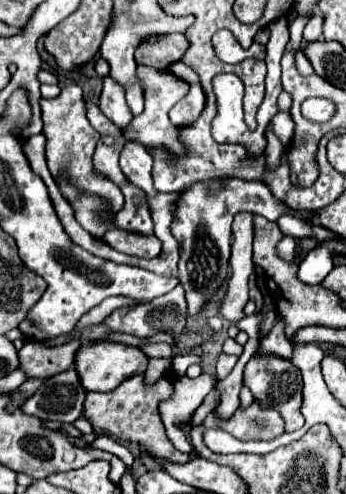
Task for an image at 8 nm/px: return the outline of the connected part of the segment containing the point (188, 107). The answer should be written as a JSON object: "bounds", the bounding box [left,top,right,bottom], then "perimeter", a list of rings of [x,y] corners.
{"bounds":[169,83,205,127],"perimeter":[[[191,83],[189,85],[189,93],[171,109],[171,113],[169,113],[171,123],[177,125],[177,127],[191,125],[201,115],[203,105],[205,105],[205,95],[201,91],[201,85],[199,83]]]}

